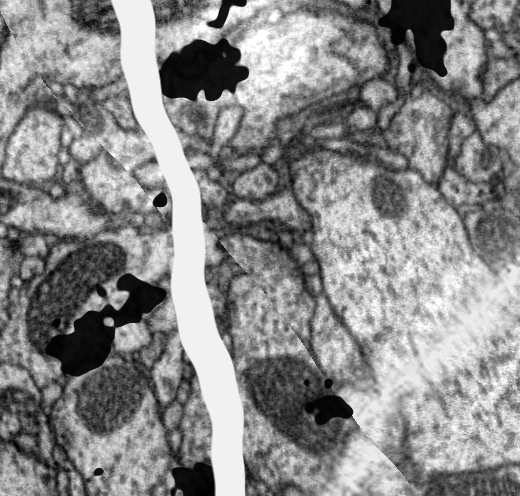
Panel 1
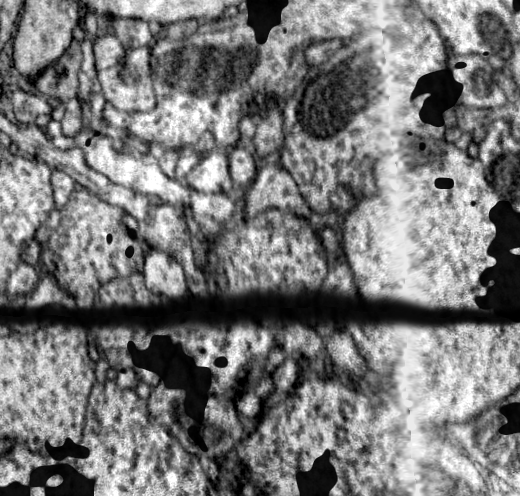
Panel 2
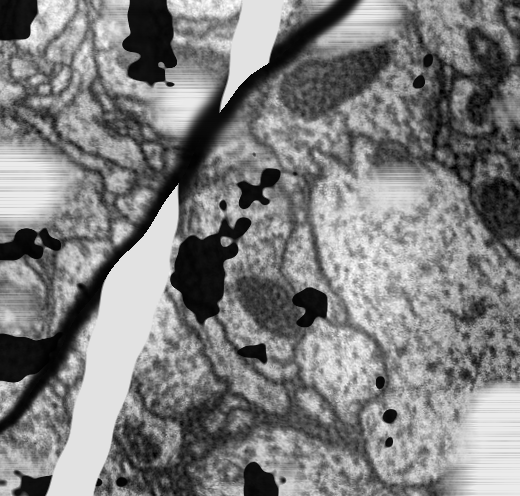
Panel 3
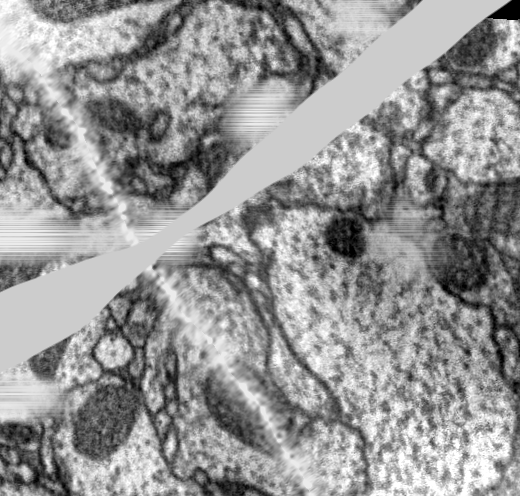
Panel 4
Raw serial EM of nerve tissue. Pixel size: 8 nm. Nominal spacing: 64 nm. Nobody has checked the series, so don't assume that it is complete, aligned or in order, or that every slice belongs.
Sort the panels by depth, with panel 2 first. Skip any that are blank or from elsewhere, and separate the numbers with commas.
2, 3, 4, 1

